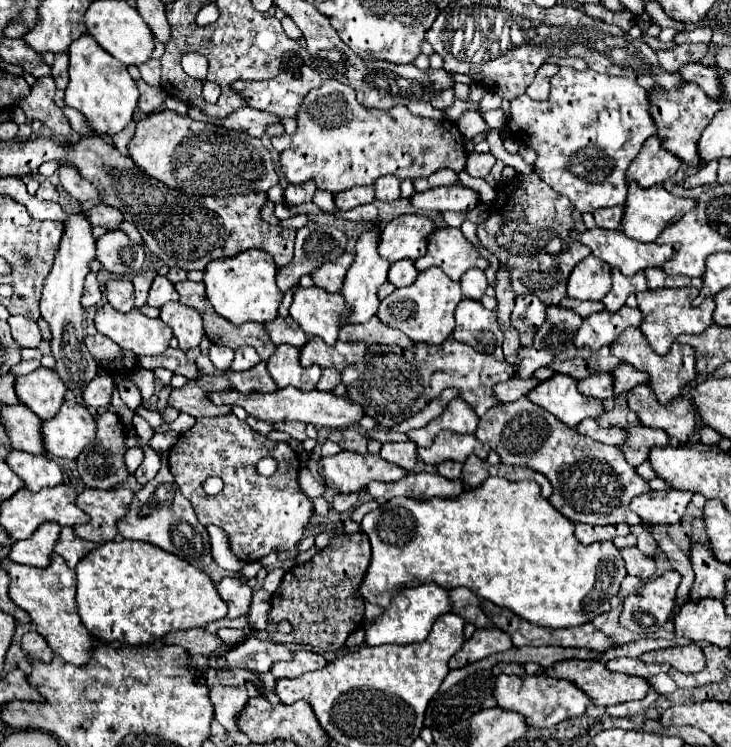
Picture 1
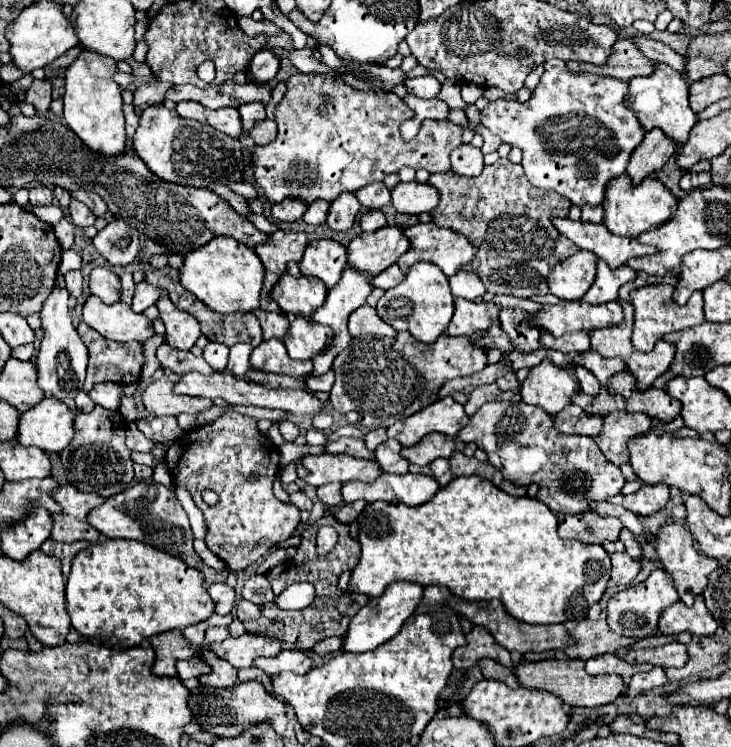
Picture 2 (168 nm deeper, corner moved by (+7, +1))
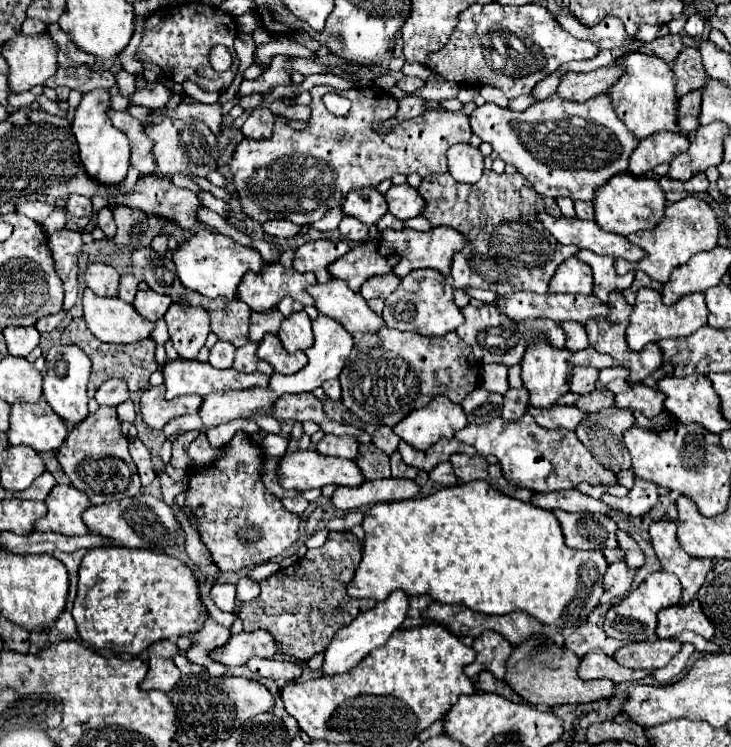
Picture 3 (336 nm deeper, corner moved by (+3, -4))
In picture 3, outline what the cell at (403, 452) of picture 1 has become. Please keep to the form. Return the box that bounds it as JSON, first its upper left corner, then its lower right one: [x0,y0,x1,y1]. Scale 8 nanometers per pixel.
[390,452,418,480]

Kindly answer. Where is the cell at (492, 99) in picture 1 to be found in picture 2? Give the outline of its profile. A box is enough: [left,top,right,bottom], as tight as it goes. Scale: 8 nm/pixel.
[440,81,468,111]

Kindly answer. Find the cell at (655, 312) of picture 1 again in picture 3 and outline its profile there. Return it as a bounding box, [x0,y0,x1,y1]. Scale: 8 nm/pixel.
[626,288,706,350]

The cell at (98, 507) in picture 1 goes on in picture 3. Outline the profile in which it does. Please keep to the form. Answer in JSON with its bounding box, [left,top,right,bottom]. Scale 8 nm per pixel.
[34,484,90,536]

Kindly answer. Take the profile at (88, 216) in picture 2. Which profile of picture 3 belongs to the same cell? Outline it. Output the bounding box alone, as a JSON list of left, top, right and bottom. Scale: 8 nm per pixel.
[66,194,92,218]

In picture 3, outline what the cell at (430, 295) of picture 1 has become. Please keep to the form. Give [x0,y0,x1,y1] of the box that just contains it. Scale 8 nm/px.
[384,269,464,336]

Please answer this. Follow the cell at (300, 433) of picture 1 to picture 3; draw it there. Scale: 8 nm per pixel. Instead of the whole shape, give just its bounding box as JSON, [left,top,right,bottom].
[262,434,288,458]

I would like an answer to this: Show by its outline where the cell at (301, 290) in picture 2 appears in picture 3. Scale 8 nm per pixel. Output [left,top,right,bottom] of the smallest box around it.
[236,262,316,312]

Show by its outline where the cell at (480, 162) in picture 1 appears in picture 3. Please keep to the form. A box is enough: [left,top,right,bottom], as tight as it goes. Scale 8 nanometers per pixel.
[448,144,484,182]

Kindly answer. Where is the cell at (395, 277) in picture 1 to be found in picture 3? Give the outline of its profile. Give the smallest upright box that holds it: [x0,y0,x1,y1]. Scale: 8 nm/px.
[360,272,400,300]

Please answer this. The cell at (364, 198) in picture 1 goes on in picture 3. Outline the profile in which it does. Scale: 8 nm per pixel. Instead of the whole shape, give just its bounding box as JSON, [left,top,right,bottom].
[338,218,368,244]

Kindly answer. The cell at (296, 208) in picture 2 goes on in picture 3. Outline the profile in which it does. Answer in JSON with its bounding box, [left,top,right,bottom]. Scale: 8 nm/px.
[262,220,300,238]

